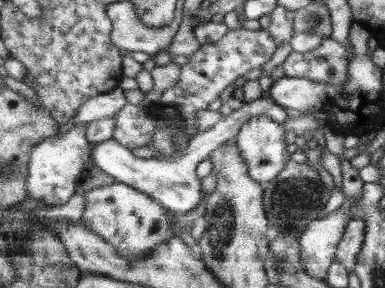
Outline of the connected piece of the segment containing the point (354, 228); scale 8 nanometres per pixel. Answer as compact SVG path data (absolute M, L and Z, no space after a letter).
M351 219L347 228L343 230L341 242L337 244L335 258L348 271L352 271L356 266L356 258L361 252L361 246L364 246L365 238L365 220Z

